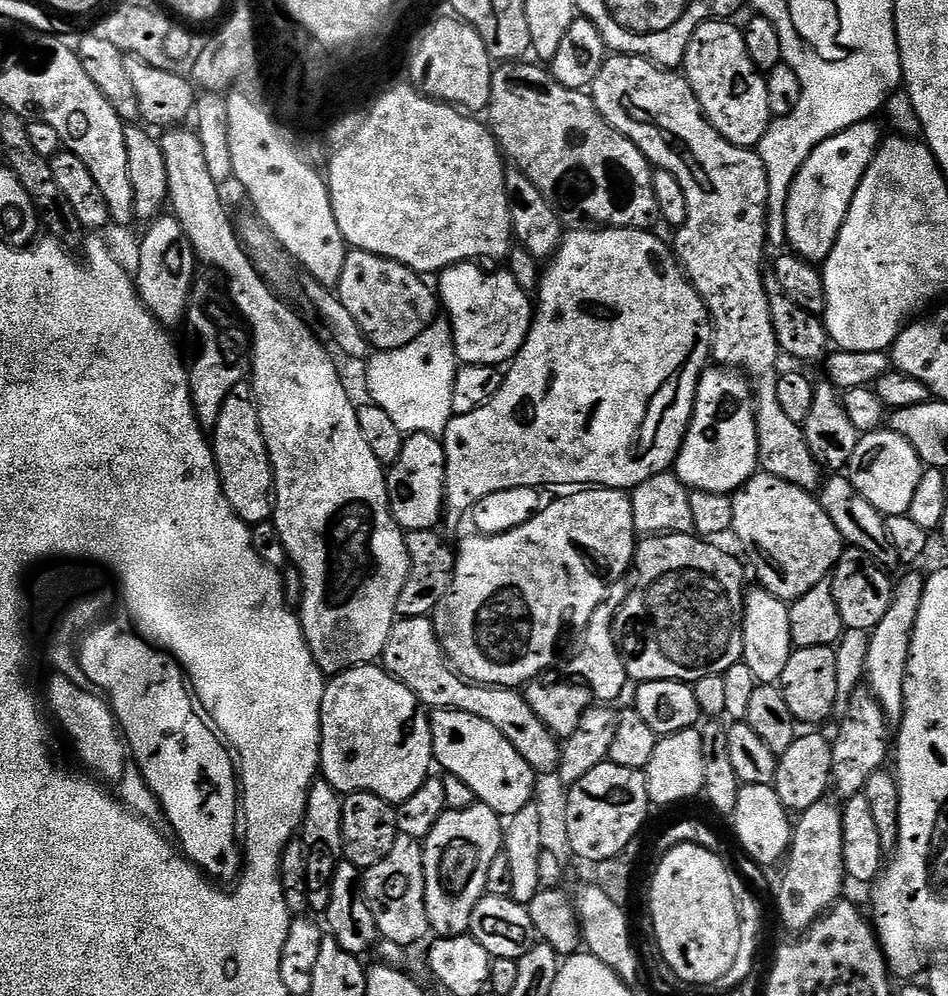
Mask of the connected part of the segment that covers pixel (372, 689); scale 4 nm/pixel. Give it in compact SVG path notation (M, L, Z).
M375 663L360 664L356 668L347 668L345 672L333 675L327 681L324 697L322 698L322 710L320 711L320 772L323 779L328 781L331 788L336 789L341 794L350 792L373 792L378 798L382 798L387 804L399 806L422 786L422 782L430 779L431 768L434 768L434 757L432 754L432 726L430 716L427 711L422 710L420 700L402 682L398 682L394 677L385 672L383 667Z

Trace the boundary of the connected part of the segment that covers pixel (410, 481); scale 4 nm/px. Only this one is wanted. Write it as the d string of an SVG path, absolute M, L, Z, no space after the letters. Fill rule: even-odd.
M421 432L405 435L398 462L387 469L388 511L397 524L408 532L432 530L437 527L439 508L442 508L444 486L444 445L437 437Z

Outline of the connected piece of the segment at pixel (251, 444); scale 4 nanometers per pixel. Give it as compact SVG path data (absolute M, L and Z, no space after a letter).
M233 390L226 402L222 402L222 414L218 414L214 435L210 443L226 502L230 502L234 514L249 526L269 519L272 515L272 463L262 438L255 399L247 391Z

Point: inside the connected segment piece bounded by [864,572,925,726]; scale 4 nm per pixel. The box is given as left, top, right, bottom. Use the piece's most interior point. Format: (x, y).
(887, 657)

